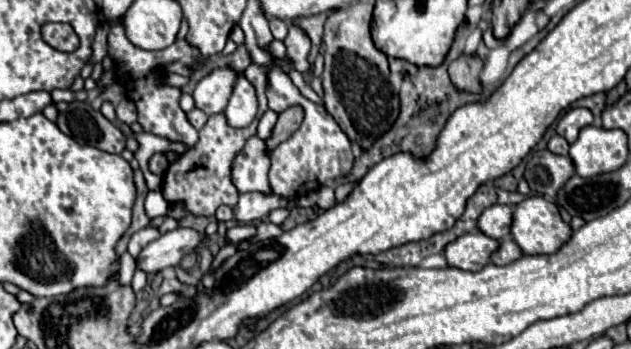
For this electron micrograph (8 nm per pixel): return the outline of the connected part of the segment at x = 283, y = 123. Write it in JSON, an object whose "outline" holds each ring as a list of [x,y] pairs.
{"outline":[[[292,106],[290,110],[284,110],[278,116],[278,122],[272,128],[272,134],[264,140],[266,142],[266,150],[272,152],[278,144],[288,140],[298,130],[298,122],[302,122],[302,110],[298,110],[298,106]]]}

